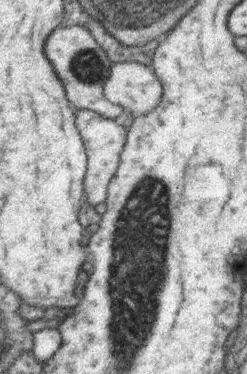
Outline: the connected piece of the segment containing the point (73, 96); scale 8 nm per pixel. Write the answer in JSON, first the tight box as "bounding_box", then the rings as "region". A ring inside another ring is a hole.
{"bounding_box":[44,23,125,120],"region":[[[83,23],[68,27],[63,25],[55,27],[45,41],[44,52],[51,62],[53,70],[57,72],[59,80],[63,83],[69,104],[76,110],[91,110],[109,120],[116,119],[125,112],[123,107],[119,107],[105,98],[104,82],[107,80],[113,64]]]}

